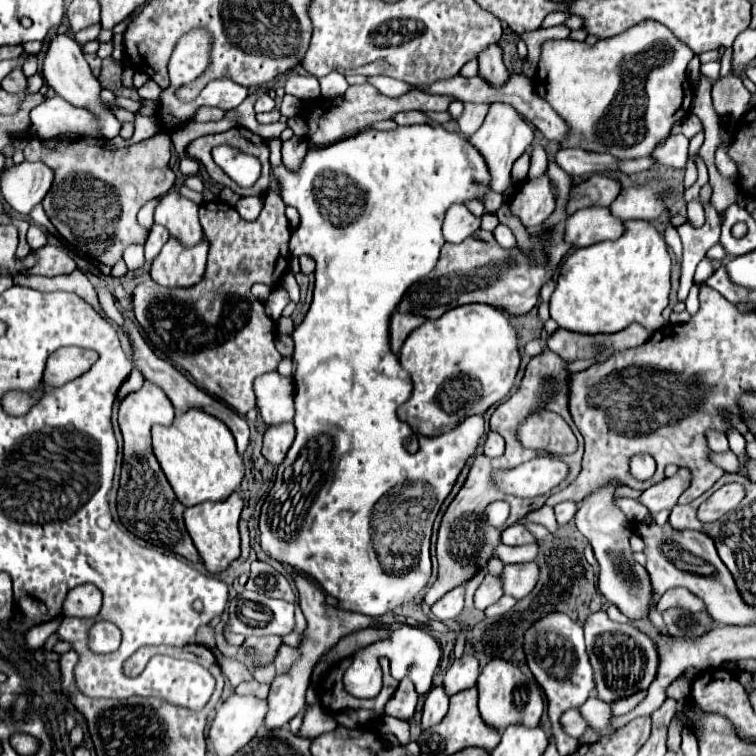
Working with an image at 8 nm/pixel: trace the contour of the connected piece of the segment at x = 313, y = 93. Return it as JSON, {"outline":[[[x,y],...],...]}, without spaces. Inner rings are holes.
{"outline":[[[291,72],[285,80],[285,94],[297,96],[299,100],[313,100],[319,98],[321,92],[319,92],[319,82],[313,76]]]}

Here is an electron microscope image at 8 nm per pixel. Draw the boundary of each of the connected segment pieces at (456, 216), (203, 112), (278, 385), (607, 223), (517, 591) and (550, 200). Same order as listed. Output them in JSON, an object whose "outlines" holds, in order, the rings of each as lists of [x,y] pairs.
{"outlines":[[[[453,204],[443,222],[443,236],[447,242],[459,244],[481,228],[481,218],[473,216],[463,204]]],[[[201,106],[201,108],[197,108],[197,112],[193,114],[191,120],[197,120],[197,122],[209,122],[209,120],[221,120],[223,116],[225,116],[225,112],[219,110],[219,108]]],[[[267,372],[255,378],[253,390],[257,396],[257,408],[265,424],[279,424],[293,420],[293,378],[279,372]]],[[[589,206],[567,218],[567,242],[577,248],[597,244],[601,240],[617,240],[625,232],[625,222],[611,214],[609,208]]],[[[537,562],[507,564],[503,568],[503,590],[513,598],[525,598],[539,582],[541,570]]],[[[543,175],[535,182],[527,180],[513,196],[509,206],[511,206],[511,212],[519,216],[527,228],[535,228],[543,224],[556,207],[549,177]]]]}

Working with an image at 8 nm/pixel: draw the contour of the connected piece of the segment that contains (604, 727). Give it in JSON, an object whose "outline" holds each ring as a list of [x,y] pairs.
{"outline":[[[591,696],[581,708],[581,714],[587,716],[587,720],[591,722],[591,728],[597,730],[601,734],[601,738],[611,738],[615,728],[613,728],[613,712],[611,706],[607,706],[603,700],[599,700],[597,696]]]}

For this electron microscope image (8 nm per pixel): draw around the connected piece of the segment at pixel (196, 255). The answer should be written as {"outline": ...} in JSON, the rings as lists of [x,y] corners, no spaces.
{"outline":[[[171,236],[151,264],[151,278],[161,286],[193,286],[203,278],[207,250],[207,238],[195,246],[183,246]]]}

